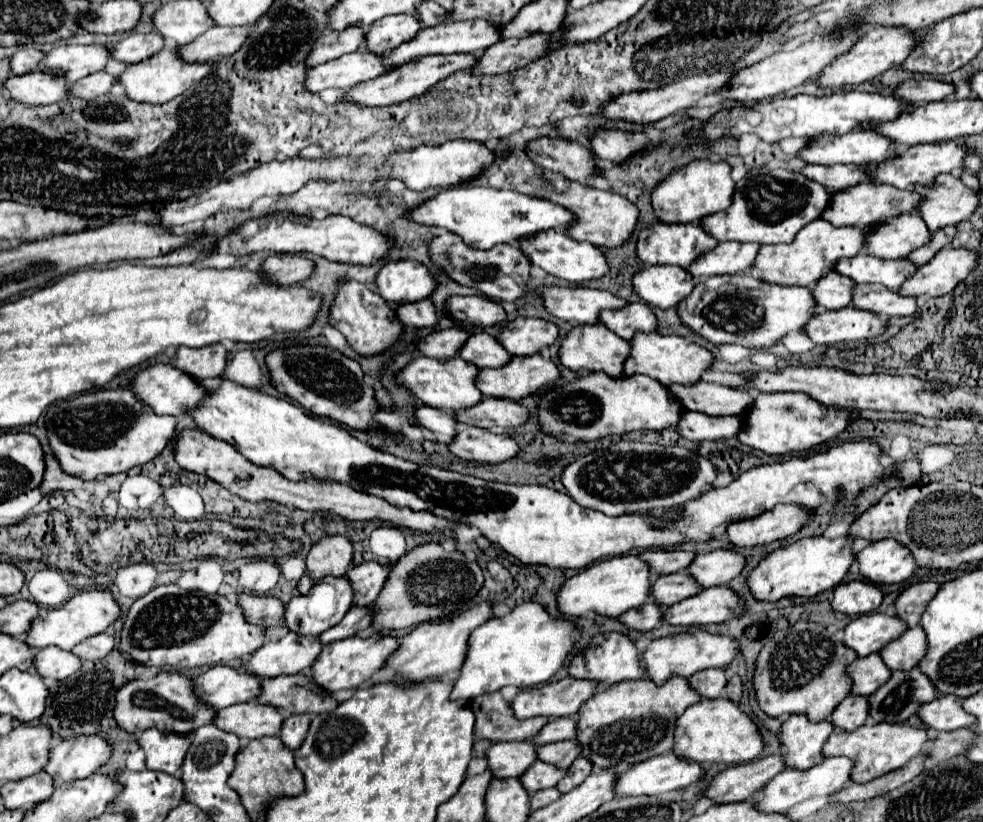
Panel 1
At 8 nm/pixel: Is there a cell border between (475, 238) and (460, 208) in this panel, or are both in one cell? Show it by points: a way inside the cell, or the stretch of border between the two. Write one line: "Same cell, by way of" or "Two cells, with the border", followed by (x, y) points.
Same cell, by way of (471, 223)

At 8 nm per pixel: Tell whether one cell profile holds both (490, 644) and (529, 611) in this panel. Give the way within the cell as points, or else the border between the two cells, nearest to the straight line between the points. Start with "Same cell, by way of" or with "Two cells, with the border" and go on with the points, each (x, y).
Same cell, by way of (511, 628)

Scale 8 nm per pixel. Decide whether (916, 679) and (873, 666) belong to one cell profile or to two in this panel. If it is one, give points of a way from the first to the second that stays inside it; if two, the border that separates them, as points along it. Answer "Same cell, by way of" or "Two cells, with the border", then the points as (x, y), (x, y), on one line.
Two cells, with the border (869, 697), (875, 694), (876, 690), (885, 684), (885, 681), (890, 679), (893, 671)

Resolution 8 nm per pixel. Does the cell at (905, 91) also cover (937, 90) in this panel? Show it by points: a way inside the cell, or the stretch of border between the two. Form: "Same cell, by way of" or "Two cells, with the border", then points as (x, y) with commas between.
Same cell, by way of (921, 94)

